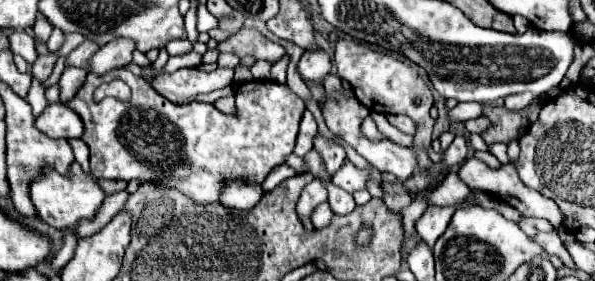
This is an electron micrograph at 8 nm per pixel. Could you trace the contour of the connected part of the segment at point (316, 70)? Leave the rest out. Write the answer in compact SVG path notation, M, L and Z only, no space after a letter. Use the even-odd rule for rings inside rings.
M325 50L305 52L297 64L297 74L305 82L313 82L317 86L323 86L323 80L331 72L331 68L333 68L333 64L331 64L331 58Z

